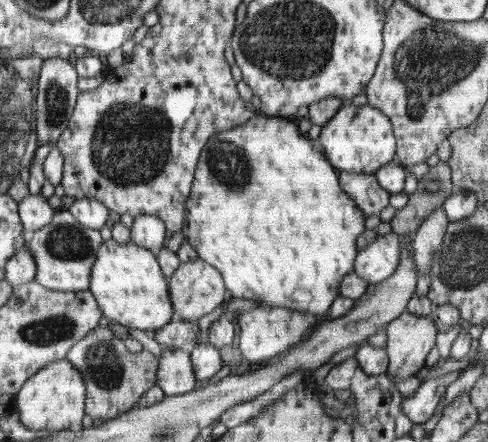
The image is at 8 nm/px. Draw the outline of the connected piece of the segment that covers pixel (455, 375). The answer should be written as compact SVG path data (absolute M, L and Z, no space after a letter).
M464 368L420 382L420 387L416 389L414 395L402 399L402 415L413 424L424 425L433 416L444 392L459 378L459 375L463 375L463 371Z

